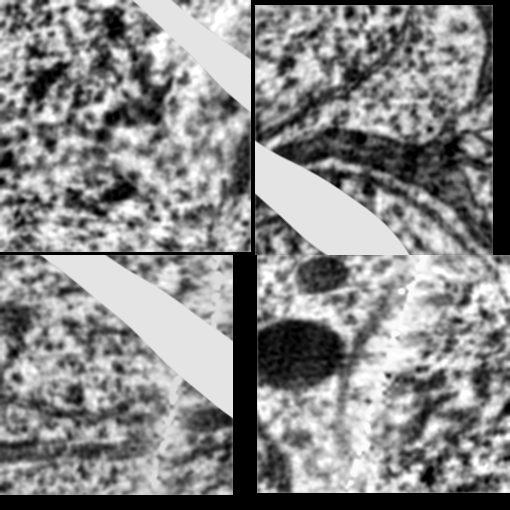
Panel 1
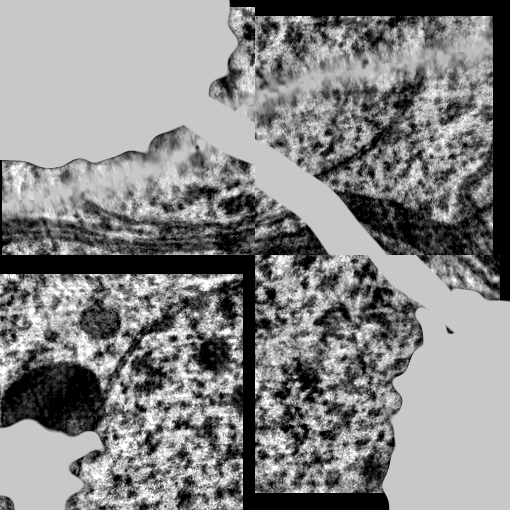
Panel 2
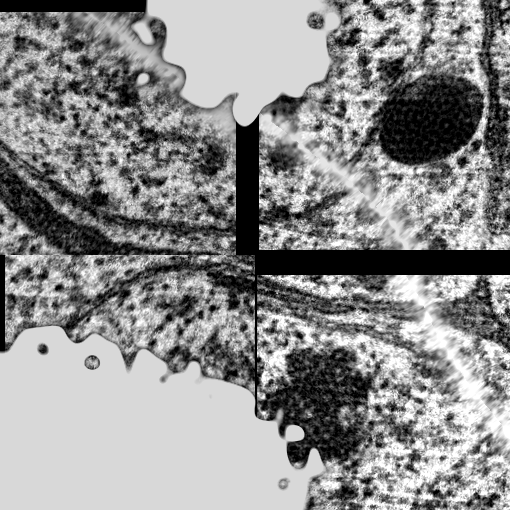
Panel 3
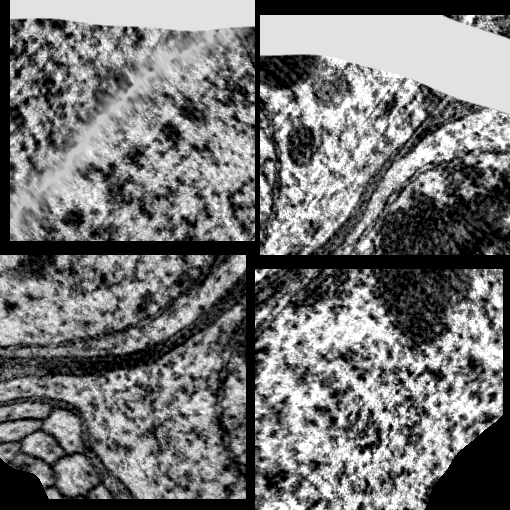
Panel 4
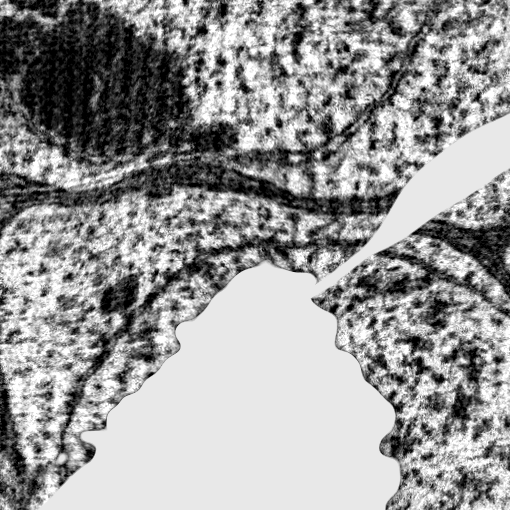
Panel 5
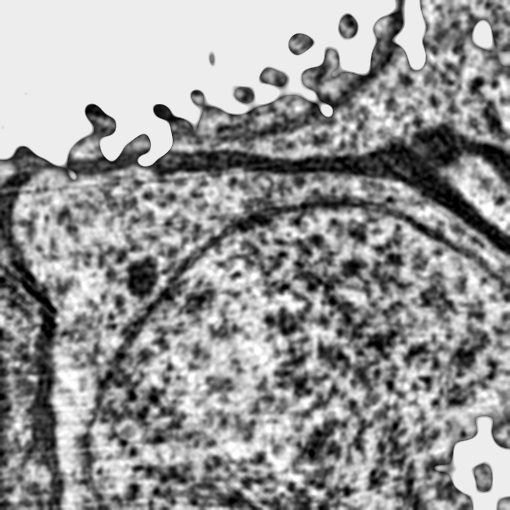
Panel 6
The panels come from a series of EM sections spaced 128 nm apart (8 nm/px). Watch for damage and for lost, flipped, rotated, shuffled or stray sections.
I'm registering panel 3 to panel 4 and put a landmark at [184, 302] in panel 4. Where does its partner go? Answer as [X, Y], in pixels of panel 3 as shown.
[142, 232]

